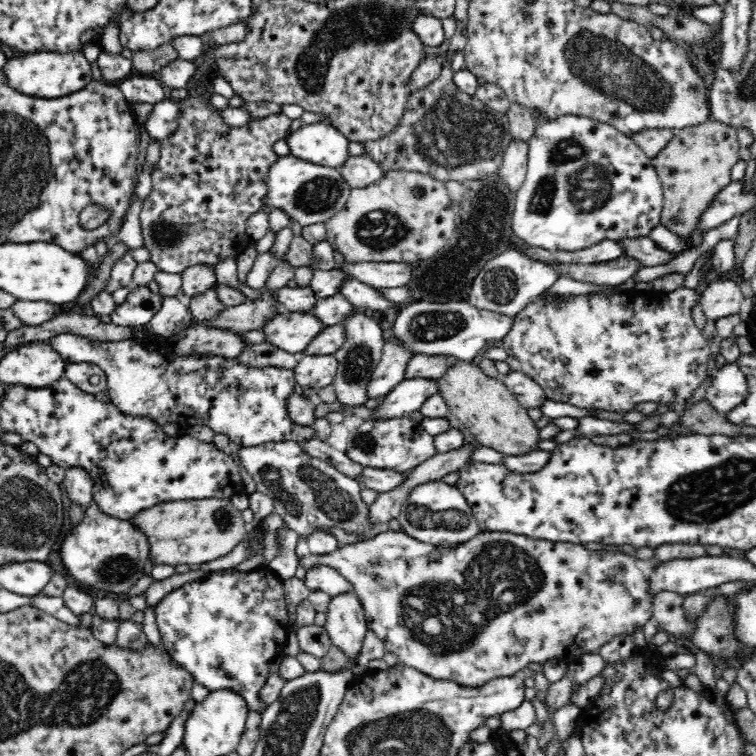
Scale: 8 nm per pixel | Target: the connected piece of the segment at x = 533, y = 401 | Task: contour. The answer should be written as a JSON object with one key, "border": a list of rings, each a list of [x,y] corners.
{"border":[[[511,370],[500,379],[524,408],[540,408],[544,404],[546,396],[542,387],[521,370]]]}

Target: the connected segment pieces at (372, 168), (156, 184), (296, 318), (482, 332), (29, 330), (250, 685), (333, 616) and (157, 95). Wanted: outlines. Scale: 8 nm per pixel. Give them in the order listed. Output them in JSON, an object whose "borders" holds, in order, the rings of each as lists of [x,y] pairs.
{"borders":[[[[366,154],[349,157],[339,170],[350,188],[366,188],[380,180],[386,173],[380,169],[380,165],[376,161],[370,159]]],[[[190,95],[176,104],[182,113],[178,128],[160,144],[160,158],[151,170],[152,189],[139,214],[144,248],[150,252],[150,260],[160,271],[169,273],[181,273],[195,264],[212,265],[224,258],[237,258],[251,244],[246,220],[263,210],[267,192],[264,180],[270,166],[280,157],[273,149],[274,143],[287,138],[293,121],[280,112],[233,127],[222,120],[204,96]]],[[[284,310],[262,326],[266,341],[292,354],[302,354],[304,348],[322,332],[325,324],[314,313],[299,313]]],[[[414,301],[405,304],[396,314],[392,337],[417,354],[444,355],[460,360],[472,360],[491,341],[502,340],[512,328],[512,317],[478,309],[469,301],[435,303]]],[[[64,313],[51,318],[48,322],[39,325],[22,325],[16,330],[8,332],[2,346],[5,352],[10,352],[19,345],[34,341],[47,341],[62,333],[72,333],[90,340],[112,342],[134,338],[138,334],[149,333],[148,326],[139,328],[118,326],[112,322],[104,323],[98,316],[80,315],[78,313]]],[[[235,568],[210,571],[203,579],[166,594],[153,610],[163,648],[190,672],[194,682],[210,691],[230,689],[242,696],[250,711],[264,712],[267,706],[259,700],[258,692],[292,628],[282,578],[264,568],[243,573]]],[[[355,592],[331,598],[325,627],[333,644],[344,652],[348,660],[359,658],[358,652],[361,652],[369,628]]],[[[135,74],[117,85],[128,102],[156,105],[168,98],[167,88],[155,75]]]]}

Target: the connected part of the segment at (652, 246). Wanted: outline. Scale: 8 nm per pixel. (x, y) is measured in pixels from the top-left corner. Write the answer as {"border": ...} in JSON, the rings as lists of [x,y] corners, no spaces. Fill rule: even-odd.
{"border":[[[623,238],[619,242],[622,246],[624,254],[630,258],[636,259],[641,266],[660,266],[660,264],[668,264],[670,260],[674,260],[672,253],[663,250],[652,238]]]}

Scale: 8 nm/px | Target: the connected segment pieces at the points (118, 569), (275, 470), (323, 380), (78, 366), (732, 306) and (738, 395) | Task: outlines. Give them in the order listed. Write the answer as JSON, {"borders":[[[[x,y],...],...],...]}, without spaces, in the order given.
{"borders":[[[[92,500],[84,512],[84,518],[77,526],[72,526],[69,535],[61,545],[61,559],[68,574],[80,584],[79,588],[87,592],[88,588],[95,592],[128,593],[138,582],[144,572],[144,564],[150,557],[150,544],[146,535],[142,534],[132,521],[119,520],[117,517],[106,515],[98,509],[98,505]]],[[[286,440],[241,447],[238,458],[242,467],[256,482],[257,490],[275,502],[275,513],[298,535],[308,536],[325,527],[338,527],[360,536],[372,527],[368,519],[370,506],[362,501],[360,484],[328,462],[309,456],[298,442]]],[[[334,354],[302,355],[293,368],[296,382],[303,388],[321,389],[331,385],[338,361]]],[[[85,362],[67,363],[64,375],[84,392],[95,395],[107,390],[107,376],[98,365]]],[[[734,275],[708,278],[704,291],[699,296],[699,303],[707,318],[718,320],[740,312],[743,294]]],[[[734,362],[722,363],[712,376],[711,385],[706,389],[706,401],[725,415],[744,402],[748,392],[746,375]]]]}

